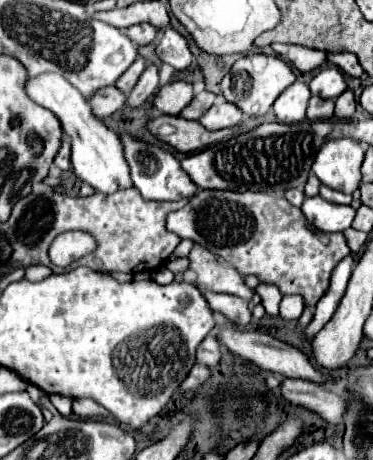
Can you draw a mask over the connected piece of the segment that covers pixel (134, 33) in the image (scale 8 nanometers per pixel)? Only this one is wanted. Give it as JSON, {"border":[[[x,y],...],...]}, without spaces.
{"border":[[[135,24],[127,30],[127,36],[135,42],[135,44],[151,44],[155,40],[155,36],[159,34],[157,28],[153,28],[153,24]]]}

